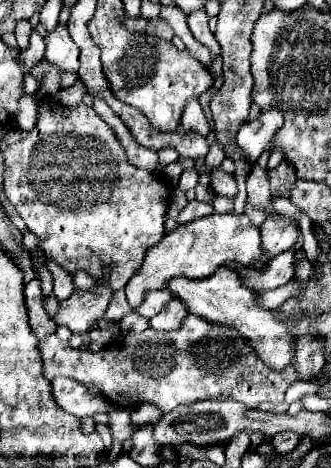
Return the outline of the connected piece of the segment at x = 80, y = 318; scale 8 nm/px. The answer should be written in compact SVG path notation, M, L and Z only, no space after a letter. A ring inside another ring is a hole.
M104 270L94 290L74 290L68 300L60 302L60 310L54 320L56 324L68 326L72 332L90 332L96 326L96 322L104 316L110 300L112 288L108 282L108 272Z

